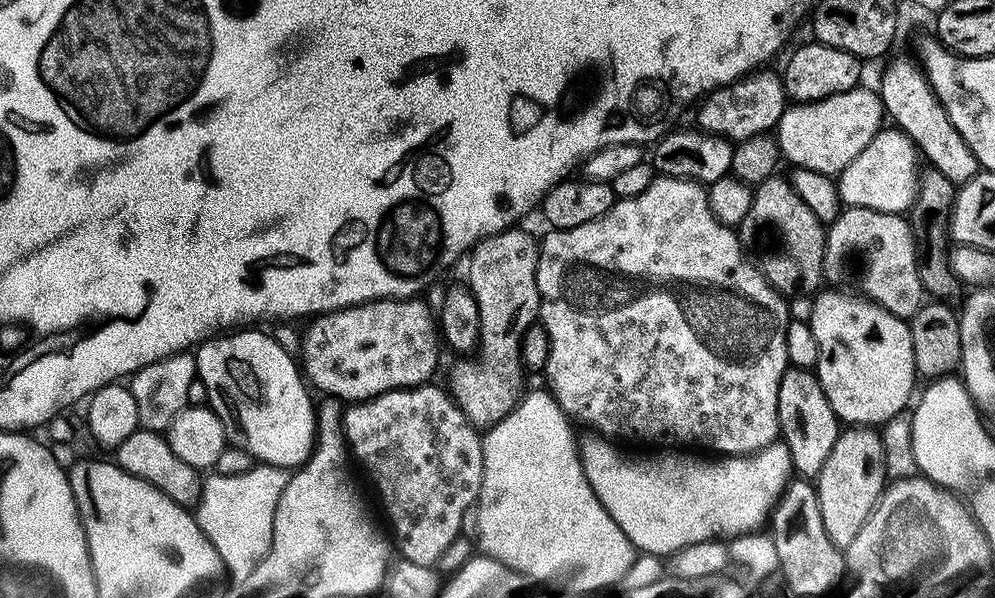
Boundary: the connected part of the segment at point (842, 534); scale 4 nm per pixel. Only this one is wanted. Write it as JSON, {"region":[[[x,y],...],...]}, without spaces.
{"region":[[[868,426],[845,427],[826,457],[819,476],[815,477],[814,487],[822,514],[822,526],[830,542],[846,550],[850,542],[854,542],[858,530],[862,530],[868,515],[876,508],[886,487],[879,431]]]}

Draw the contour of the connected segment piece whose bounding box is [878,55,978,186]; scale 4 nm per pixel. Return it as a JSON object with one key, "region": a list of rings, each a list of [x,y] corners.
{"region":[[[894,56],[887,61],[889,64],[880,76],[880,88],[878,87],[887,119],[912,139],[919,155],[923,159],[925,156],[935,171],[941,172],[956,186],[966,183],[978,171],[976,156],[962,134],[958,134],[958,130],[950,122],[946,110],[940,105],[940,99],[936,97],[935,90],[924,74],[923,67],[913,57],[912,61],[908,56]]]}

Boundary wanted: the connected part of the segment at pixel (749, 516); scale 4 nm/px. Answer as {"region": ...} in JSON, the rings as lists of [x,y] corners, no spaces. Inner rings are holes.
{"region":[[[595,434],[584,435],[588,436],[579,437],[578,447],[582,470],[586,474],[586,482],[590,482],[590,490],[594,490],[598,502],[606,506],[606,514],[610,514],[610,518],[614,518],[614,522],[622,526],[622,534],[630,538],[633,548],[661,558],[694,542],[720,542],[725,538],[757,531],[763,525],[760,523],[763,520],[765,523],[771,517],[776,501],[788,486],[794,472],[790,450],[782,442],[768,444],[762,450],[747,456],[720,454],[709,458],[704,454],[691,456],[688,453],[691,451],[688,450],[668,450],[672,452],[664,452],[661,456],[627,456],[615,448],[617,445],[611,439]]]}

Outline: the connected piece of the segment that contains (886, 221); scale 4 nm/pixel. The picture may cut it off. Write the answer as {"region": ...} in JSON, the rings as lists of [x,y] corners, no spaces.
{"region":[[[845,207],[844,213],[826,228],[823,279],[829,285],[863,294],[895,316],[912,317],[922,303],[918,272],[918,240],[903,215],[869,208]]]}

